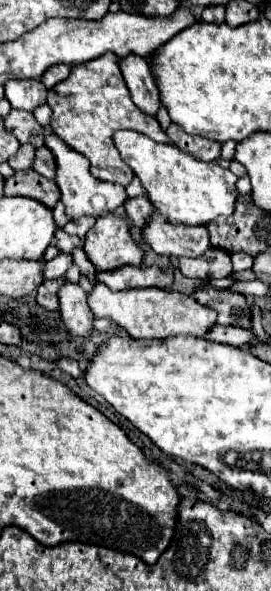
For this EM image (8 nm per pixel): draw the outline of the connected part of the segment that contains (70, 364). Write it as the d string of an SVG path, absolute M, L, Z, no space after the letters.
M59 358L59 360L55 360L55 364L57 364L57 368L61 368L61 370L63 370L63 372L67 372L67 374L71 374L73 378L79 378L79 376L81 376L81 368L79 368L77 360Z

